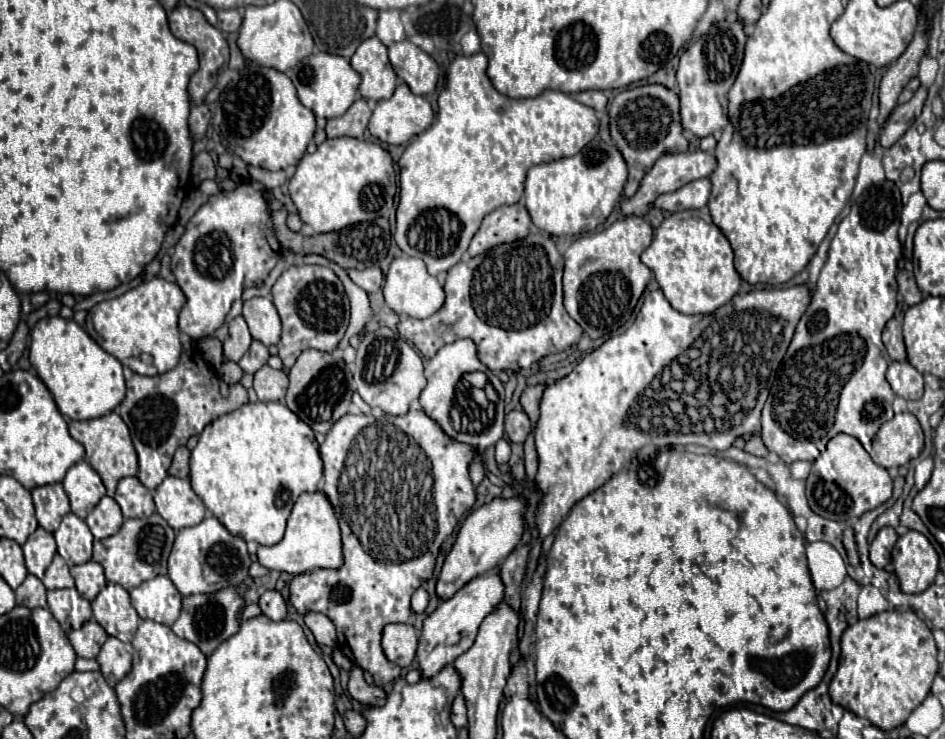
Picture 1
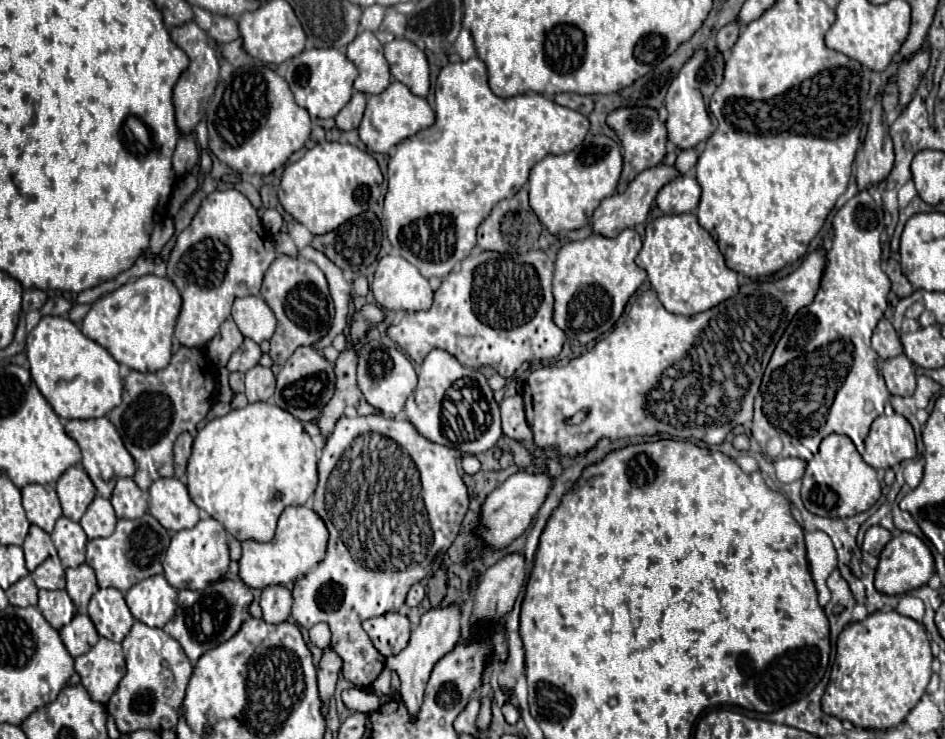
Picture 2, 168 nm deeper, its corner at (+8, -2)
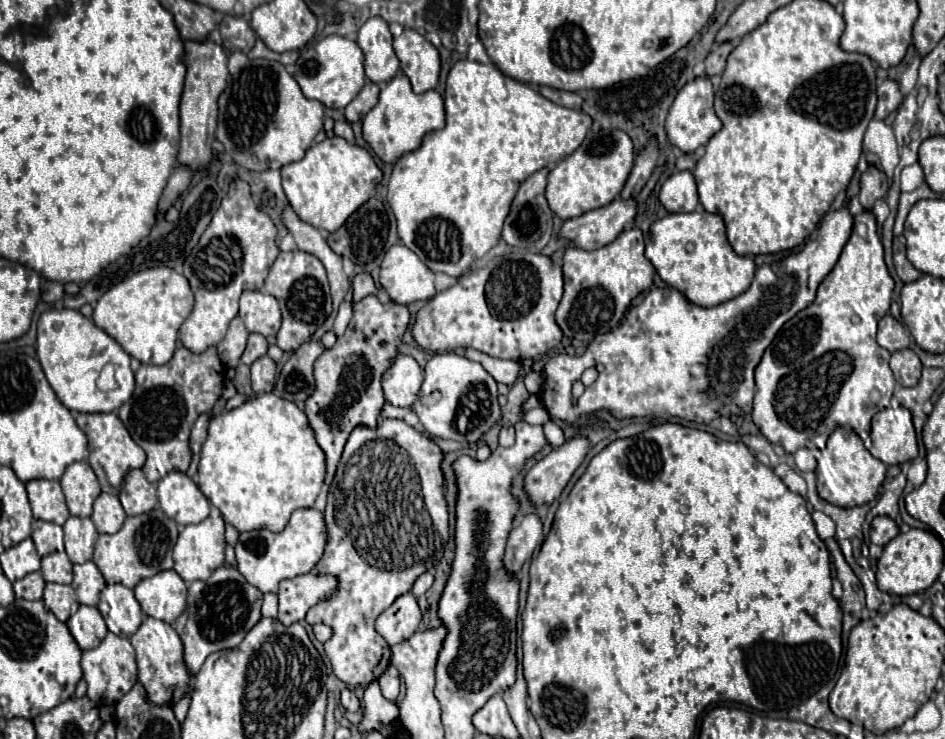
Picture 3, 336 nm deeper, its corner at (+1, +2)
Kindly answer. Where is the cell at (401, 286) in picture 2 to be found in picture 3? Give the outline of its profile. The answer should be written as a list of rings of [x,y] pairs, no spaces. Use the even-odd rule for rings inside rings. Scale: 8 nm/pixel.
[[[394,244],[380,266],[380,284],[398,304],[430,300],[436,294],[434,272],[404,244]]]

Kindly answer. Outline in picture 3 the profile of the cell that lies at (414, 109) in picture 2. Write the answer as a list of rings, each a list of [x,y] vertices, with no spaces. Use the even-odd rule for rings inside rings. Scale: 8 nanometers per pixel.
[[[404,74],[394,76],[382,86],[378,104],[362,120],[364,140],[370,144],[374,154],[386,164],[394,164],[406,152],[416,150],[424,134],[438,128],[444,128],[444,98],[436,90],[416,94]]]

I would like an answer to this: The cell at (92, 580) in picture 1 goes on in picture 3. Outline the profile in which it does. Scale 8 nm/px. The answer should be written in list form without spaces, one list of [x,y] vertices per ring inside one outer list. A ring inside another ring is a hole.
[[[84,562],[84,564],[74,564],[74,580],[72,580],[72,588],[76,590],[78,602],[86,604],[86,606],[96,606],[98,604],[98,596],[104,590],[106,582],[100,574],[100,570],[96,568],[94,562]]]

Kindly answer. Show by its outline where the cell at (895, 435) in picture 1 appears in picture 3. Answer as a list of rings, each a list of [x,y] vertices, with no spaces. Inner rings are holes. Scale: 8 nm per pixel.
[[[902,406],[880,410],[872,418],[870,438],[872,454],[884,464],[904,464],[918,456],[912,414]]]

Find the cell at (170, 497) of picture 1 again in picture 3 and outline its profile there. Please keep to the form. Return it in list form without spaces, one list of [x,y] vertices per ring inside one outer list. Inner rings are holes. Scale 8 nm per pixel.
[[[170,472],[158,482],[158,502],[178,524],[198,524],[210,514],[208,498],[184,472]]]

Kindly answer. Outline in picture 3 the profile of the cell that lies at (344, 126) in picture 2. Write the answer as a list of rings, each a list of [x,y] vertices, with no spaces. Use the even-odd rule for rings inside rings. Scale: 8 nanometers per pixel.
[[[368,82],[360,94],[344,108],[344,116],[348,122],[356,122],[360,120],[366,112],[370,112],[374,106],[376,106],[376,100],[378,100],[378,92],[380,88],[374,84],[374,82]]]

